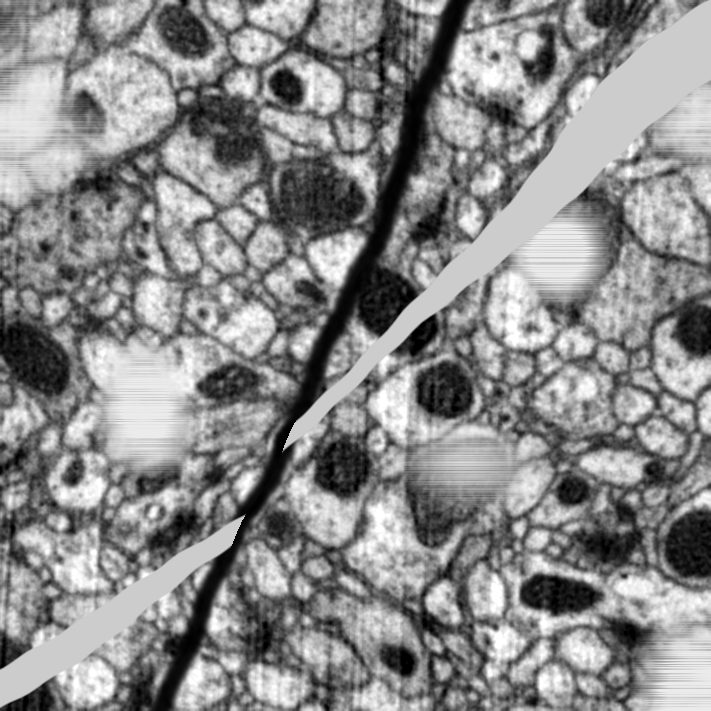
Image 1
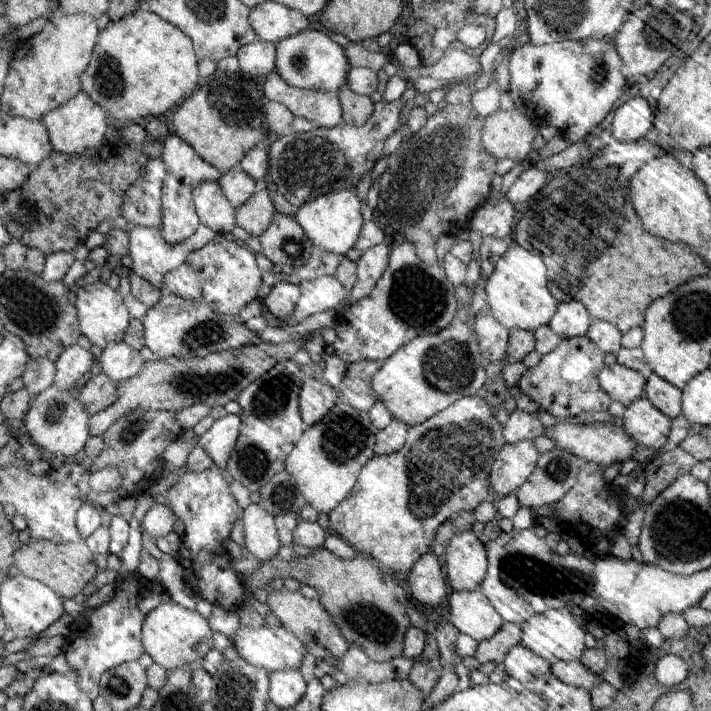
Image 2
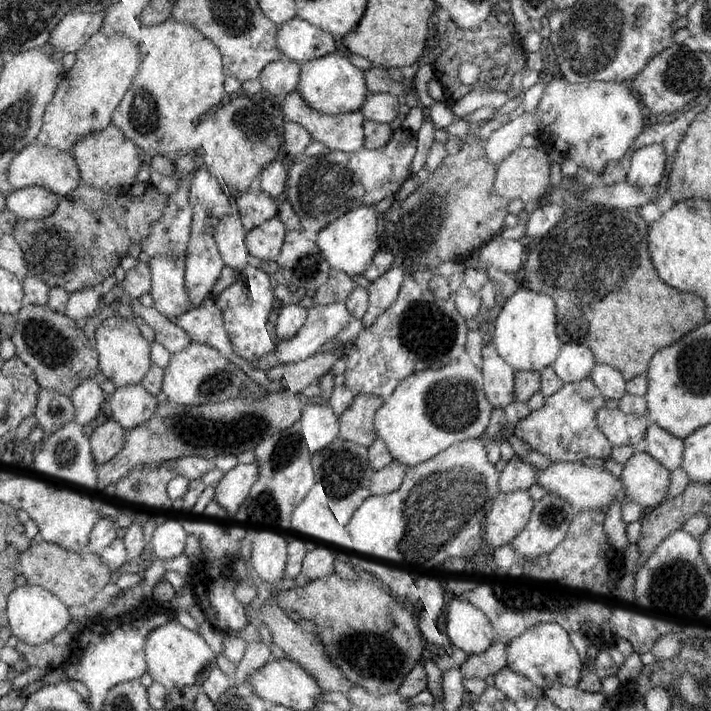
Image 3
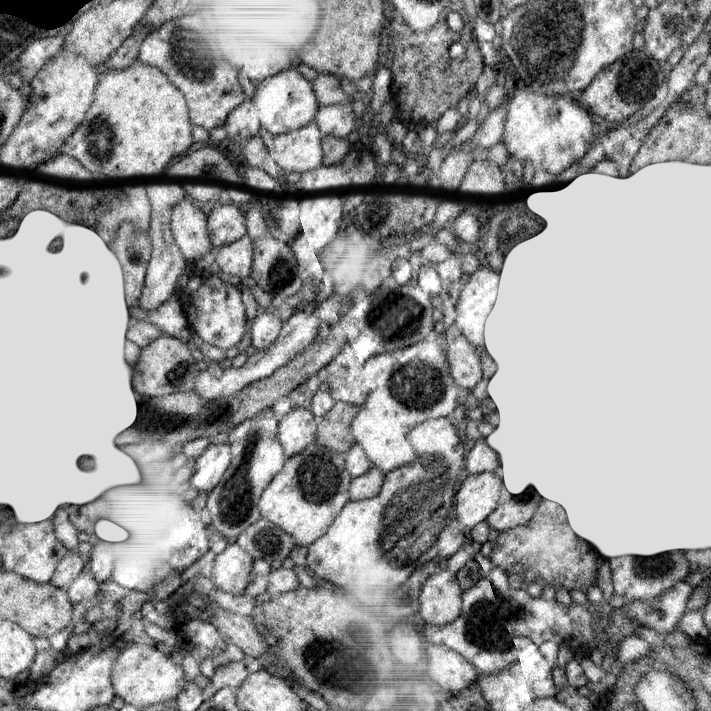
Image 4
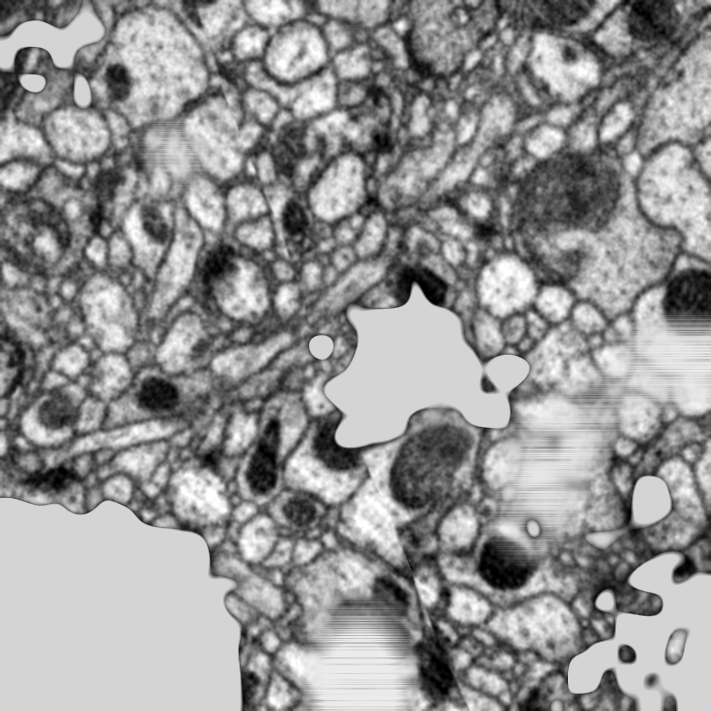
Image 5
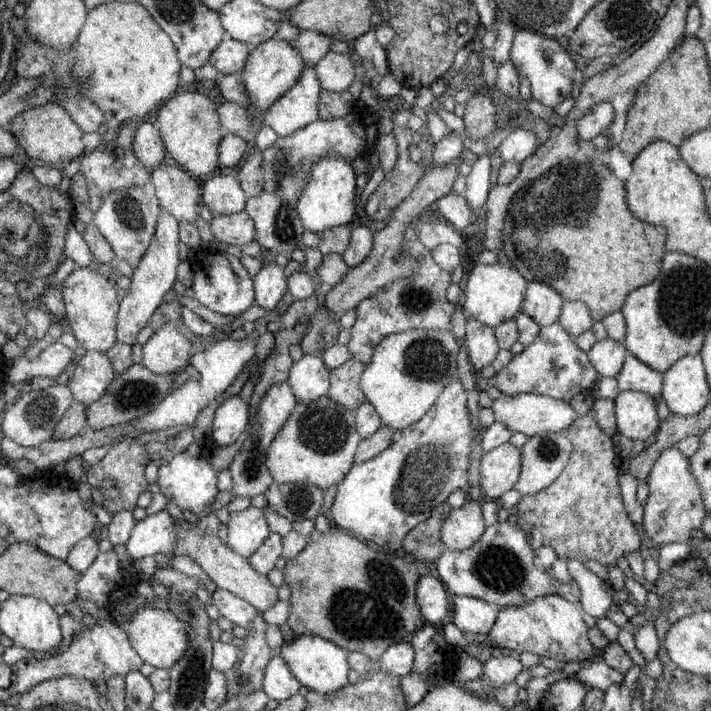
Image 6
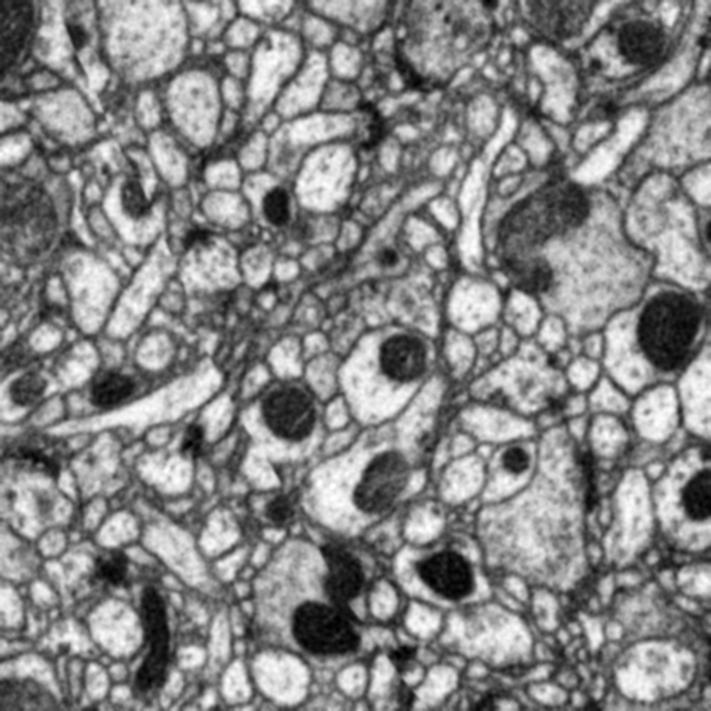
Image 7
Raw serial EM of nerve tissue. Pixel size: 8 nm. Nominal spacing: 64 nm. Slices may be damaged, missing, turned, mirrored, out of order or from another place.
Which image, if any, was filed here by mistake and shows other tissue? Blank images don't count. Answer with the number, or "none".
none

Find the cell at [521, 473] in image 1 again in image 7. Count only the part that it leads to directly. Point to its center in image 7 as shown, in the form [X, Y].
[461, 481]

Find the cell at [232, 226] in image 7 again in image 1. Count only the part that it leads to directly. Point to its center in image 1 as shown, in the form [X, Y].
[270, 245]

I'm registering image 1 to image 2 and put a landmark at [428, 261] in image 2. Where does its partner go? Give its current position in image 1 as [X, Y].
[396, 268]

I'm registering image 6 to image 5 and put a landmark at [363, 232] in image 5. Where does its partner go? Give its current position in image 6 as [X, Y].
[352, 243]

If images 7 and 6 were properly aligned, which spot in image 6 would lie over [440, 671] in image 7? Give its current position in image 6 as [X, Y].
[496, 666]

